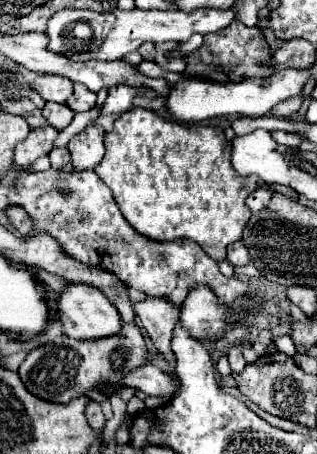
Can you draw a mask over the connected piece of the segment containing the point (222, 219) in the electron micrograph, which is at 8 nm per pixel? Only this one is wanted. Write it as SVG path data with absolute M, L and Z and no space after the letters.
M131 109L123 113L111 133L105 135L105 157L97 165L95 173L113 191L113 197L123 217L137 229L137 233L153 241L177 241L191 239L203 247L213 261L227 257L227 245L241 239L251 211L245 199L257 189L257 177L241 177L233 171L229 161L231 145L221 129L215 127L185 127L175 121L167 121L149 109Z

